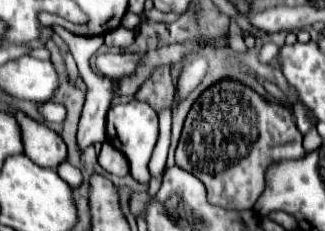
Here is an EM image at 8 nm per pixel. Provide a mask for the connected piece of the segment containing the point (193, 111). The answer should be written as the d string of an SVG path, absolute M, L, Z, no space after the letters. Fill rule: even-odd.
M222 79L200 93L190 107L176 147L176 165L194 173L208 189L212 205L252 209L264 191L264 171L272 161L304 155L302 133L282 105L264 99L234 79Z

